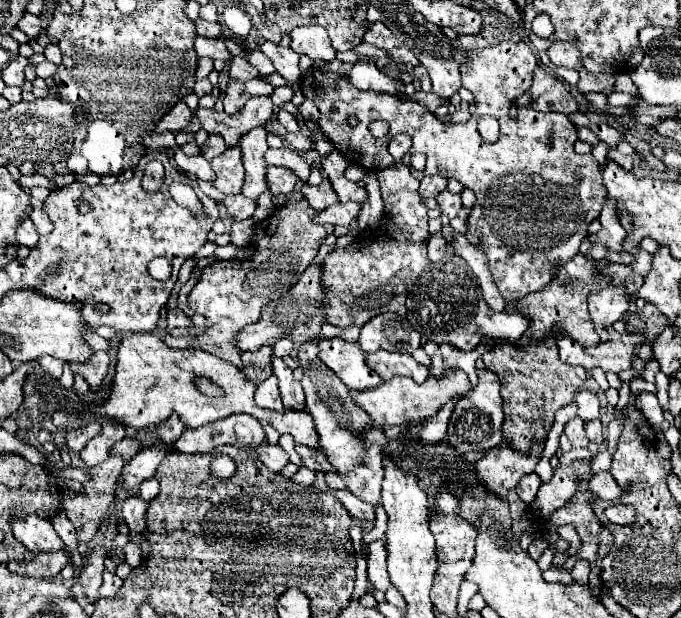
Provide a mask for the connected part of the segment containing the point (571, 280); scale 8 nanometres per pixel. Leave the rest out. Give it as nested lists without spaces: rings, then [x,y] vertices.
[[[577,254],[570,260],[570,264],[564,264],[558,272],[558,276],[552,280],[552,284],[548,284],[546,288],[542,288],[536,294],[528,294],[518,302],[518,312],[522,312],[524,316],[532,316],[532,336],[536,336],[536,340],[540,336],[544,336],[544,332],[548,332],[548,328],[560,324],[560,328],[564,328],[564,332],[578,340],[580,344],[592,346],[600,342],[600,336],[596,334],[590,314],[588,314],[588,304],[586,304],[586,296],[590,290],[594,290],[596,286],[607,286],[611,281],[611,277],[605,274],[596,274],[597,262],[582,254]]]

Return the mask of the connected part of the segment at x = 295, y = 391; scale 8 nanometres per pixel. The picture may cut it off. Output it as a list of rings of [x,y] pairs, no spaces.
[[[272,356],[272,370],[278,376],[278,386],[282,402],[286,408],[304,408],[304,392],[300,382],[292,376],[292,370],[282,362],[282,358]]]

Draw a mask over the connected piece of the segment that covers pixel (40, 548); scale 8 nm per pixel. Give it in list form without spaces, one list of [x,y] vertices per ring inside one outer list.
[[[30,514],[26,518],[14,518],[12,520],[12,534],[32,554],[54,552],[64,546],[64,542],[60,540],[56,530],[52,528],[50,520],[38,518],[34,514]]]

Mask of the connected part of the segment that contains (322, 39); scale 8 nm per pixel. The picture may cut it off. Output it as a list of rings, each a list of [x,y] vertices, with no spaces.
[[[298,26],[288,36],[292,40],[290,48],[296,54],[304,54],[312,60],[324,62],[332,62],[336,56],[336,50],[328,40],[328,32],[324,32],[324,28],[320,26]]]

